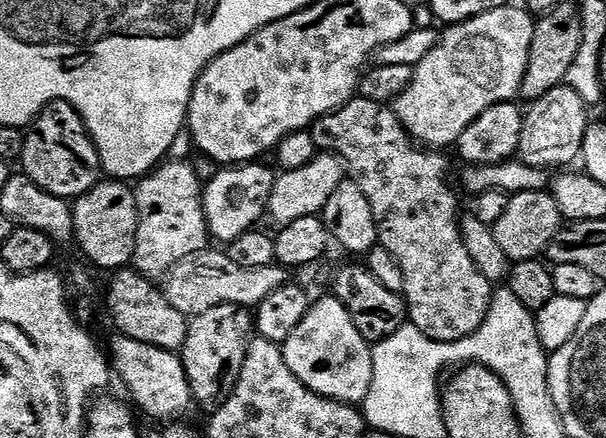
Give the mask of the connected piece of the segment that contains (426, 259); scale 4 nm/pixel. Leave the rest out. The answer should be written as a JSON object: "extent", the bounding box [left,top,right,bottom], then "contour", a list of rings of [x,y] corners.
{"extent":[310,98,494,342],"contour":[[[354,98],[349,104],[343,104],[338,110],[315,120],[310,131],[317,149],[339,156],[344,161],[351,180],[370,201],[374,226],[378,226],[379,247],[394,254],[398,267],[402,269],[402,278],[406,278],[402,295],[408,305],[411,327],[426,334],[426,338],[438,342],[458,342],[474,334],[474,330],[478,330],[478,326],[486,322],[494,286],[489,280],[482,278],[482,274],[478,274],[478,266],[474,266],[474,258],[470,258],[470,250],[466,250],[460,234],[456,192],[448,181],[452,176],[452,168],[444,157],[447,155],[440,150],[425,150],[417,144],[389,105],[359,98]]]}

